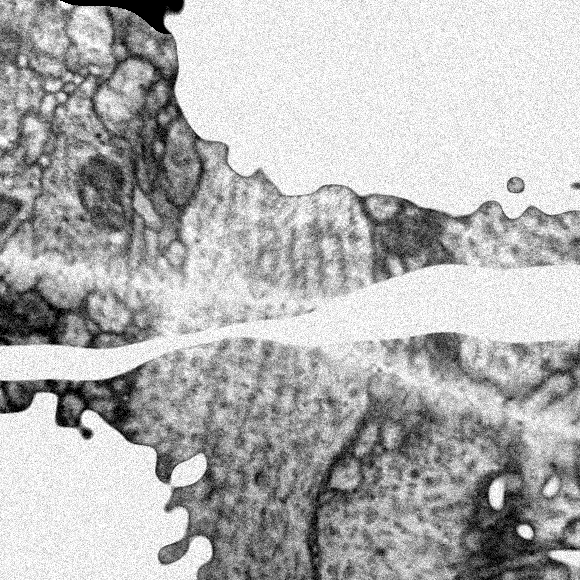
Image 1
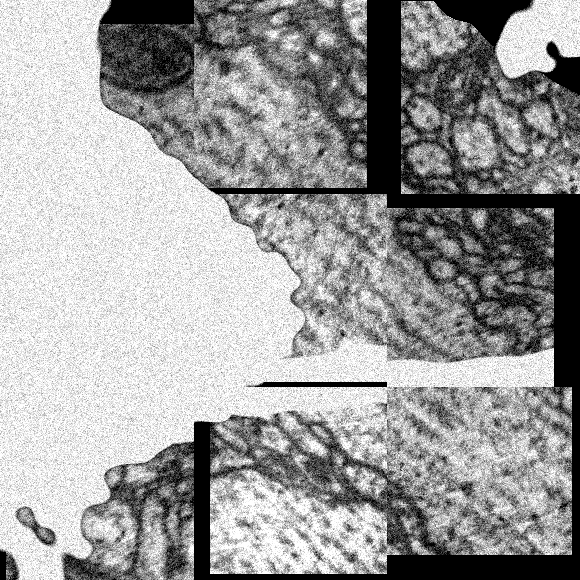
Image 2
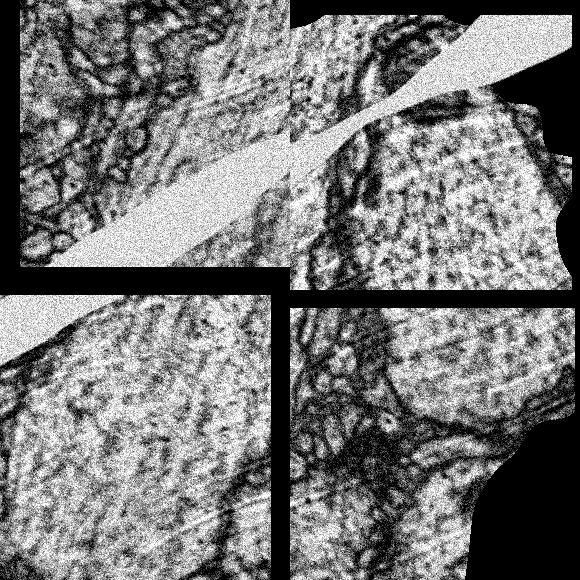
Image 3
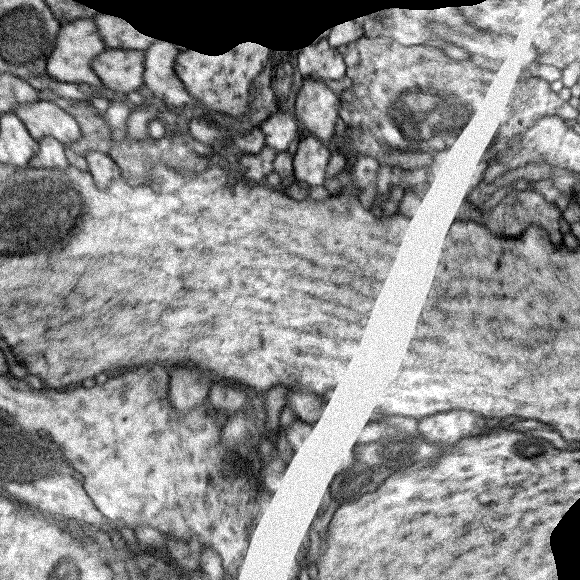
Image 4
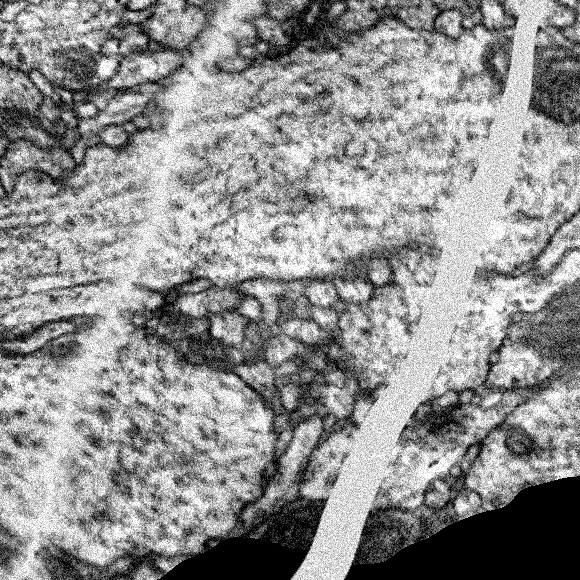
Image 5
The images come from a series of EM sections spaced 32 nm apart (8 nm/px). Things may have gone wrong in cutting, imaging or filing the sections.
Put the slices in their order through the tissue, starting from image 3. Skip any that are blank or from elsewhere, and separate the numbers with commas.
3, 5, 2, 4, 1

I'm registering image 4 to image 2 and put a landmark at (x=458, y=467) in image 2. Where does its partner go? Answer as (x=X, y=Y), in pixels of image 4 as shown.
(x=555, y=375)

